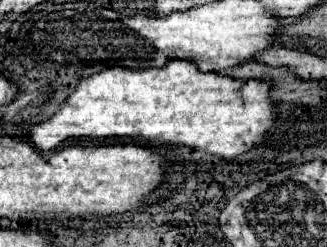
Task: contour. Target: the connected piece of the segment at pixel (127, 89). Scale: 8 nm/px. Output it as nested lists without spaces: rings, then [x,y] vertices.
[[[171,60],[165,68],[125,72],[109,68],[77,82],[59,110],[39,124],[31,124],[31,140],[41,150],[51,150],[67,138],[131,138],[143,142],[183,144],[221,158],[235,158],[255,144],[275,120],[267,82],[233,80],[221,74],[199,72],[193,62]]]

